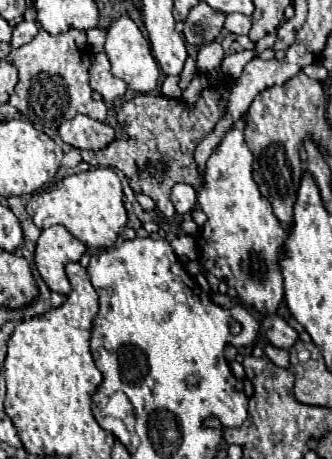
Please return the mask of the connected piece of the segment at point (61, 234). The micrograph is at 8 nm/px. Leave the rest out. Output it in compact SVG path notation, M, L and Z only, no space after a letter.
M62 225L44 229L36 243L36 269L42 275L50 291L60 295L70 293L70 283L66 279L64 267L72 259L80 259L86 251L86 245L72 237Z

